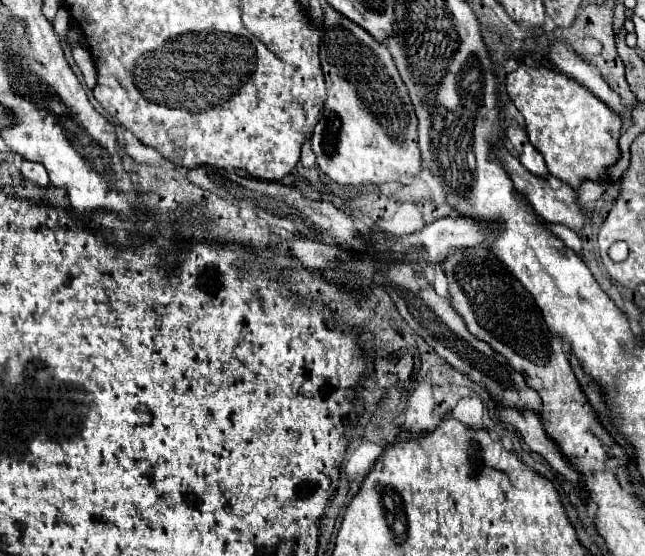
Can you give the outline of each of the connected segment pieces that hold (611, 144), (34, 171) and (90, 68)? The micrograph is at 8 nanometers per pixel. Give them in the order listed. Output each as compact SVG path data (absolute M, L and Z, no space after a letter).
M520 65L506 77L506 91L516 109L526 121L530 143L542 153L550 175L558 177L572 189L578 189L584 179L606 183L606 167L620 157L618 137L622 119L598 101L584 85L546 67Z
M22 159L22 167L20 167L20 171L22 171L22 175L24 175L26 179L34 181L36 185L40 185L40 187L46 187L46 185L48 185L48 173L46 173L46 169L44 169L42 163Z
M74 45L74 47L72 47L72 55L74 55L74 61L76 61L76 65L80 67L80 71L82 71L82 75L84 75L86 85L92 89L92 87L96 85L96 69L94 69L94 63L92 63L92 59L90 59L90 53L88 53L84 47Z

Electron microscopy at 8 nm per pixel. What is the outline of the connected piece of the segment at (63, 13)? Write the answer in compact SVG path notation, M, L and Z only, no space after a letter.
M58 9L56 17L52 19L52 27L58 37L66 37L68 33L68 11L66 9Z

